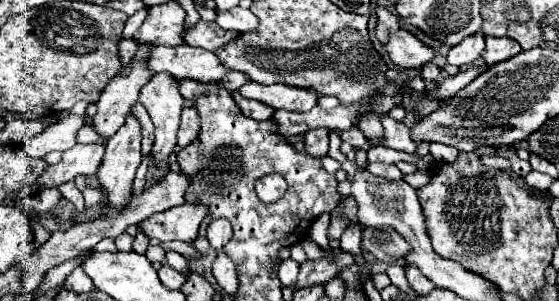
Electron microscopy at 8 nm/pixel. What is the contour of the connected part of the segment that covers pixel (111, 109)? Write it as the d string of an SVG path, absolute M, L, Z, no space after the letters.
M152 46L138 48L138 56L132 60L132 64L122 68L108 82L106 90L100 94L100 100L96 102L98 112L92 116L92 128L104 140L114 136L114 132L124 124L126 114L130 114L130 108L138 102L142 86L152 78L150 70L142 66L142 54L146 54L146 50L150 50Z

